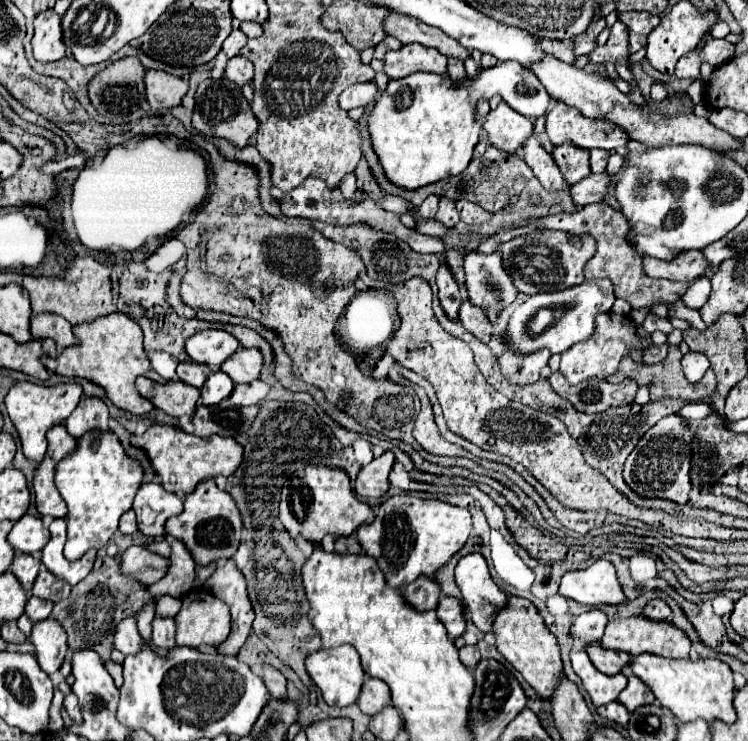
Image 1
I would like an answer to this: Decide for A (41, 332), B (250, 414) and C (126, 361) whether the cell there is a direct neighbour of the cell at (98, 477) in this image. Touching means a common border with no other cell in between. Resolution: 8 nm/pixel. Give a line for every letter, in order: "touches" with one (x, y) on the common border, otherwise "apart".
A: apart
B: apart
C: apart

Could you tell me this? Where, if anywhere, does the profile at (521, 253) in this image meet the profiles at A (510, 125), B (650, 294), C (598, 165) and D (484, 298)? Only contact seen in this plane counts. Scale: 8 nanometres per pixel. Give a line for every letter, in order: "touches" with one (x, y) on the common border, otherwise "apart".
A: apart
B: touches (591, 255)
C: apart
D: touches (507, 271)

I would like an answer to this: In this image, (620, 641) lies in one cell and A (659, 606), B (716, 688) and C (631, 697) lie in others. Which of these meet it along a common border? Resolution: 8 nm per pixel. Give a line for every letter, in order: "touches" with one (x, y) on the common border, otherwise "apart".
A: touches (654, 620)
B: touches (662, 656)
C: apart

